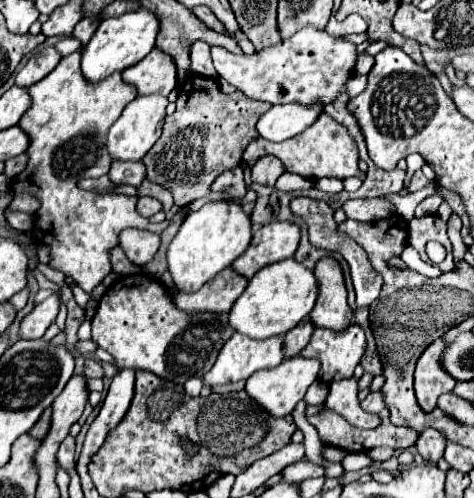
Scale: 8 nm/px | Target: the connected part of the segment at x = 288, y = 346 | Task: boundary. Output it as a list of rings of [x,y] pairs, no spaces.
[[[304,318],[298,326],[294,326],[286,336],[284,336],[284,358],[294,358],[300,354],[300,350],[310,342],[312,336],[312,322],[310,318]]]

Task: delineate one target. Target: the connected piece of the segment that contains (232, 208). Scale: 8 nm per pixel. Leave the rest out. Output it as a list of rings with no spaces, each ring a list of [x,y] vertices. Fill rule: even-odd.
[[[210,202],[198,212],[188,214],[166,252],[174,288],[178,292],[196,292],[218,272],[228,268],[248,248],[252,238],[250,226],[250,218],[242,206],[234,202]]]

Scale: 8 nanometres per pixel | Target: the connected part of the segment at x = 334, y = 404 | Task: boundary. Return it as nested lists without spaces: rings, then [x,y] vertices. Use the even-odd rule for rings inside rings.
[[[354,378],[332,382],[324,406],[340,414],[346,422],[356,428],[376,428],[380,424],[380,418],[376,414],[368,414],[360,408],[358,382]]]

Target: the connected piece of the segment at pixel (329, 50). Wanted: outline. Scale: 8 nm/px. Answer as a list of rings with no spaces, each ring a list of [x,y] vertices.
[[[302,28],[292,38],[280,40],[280,44],[252,56],[236,56],[222,46],[210,46],[210,54],[220,78],[242,90],[248,98],[270,104],[286,104],[292,100],[312,104],[318,98],[328,104],[344,92],[344,84],[356,64],[356,46],[352,42],[316,28]]]

